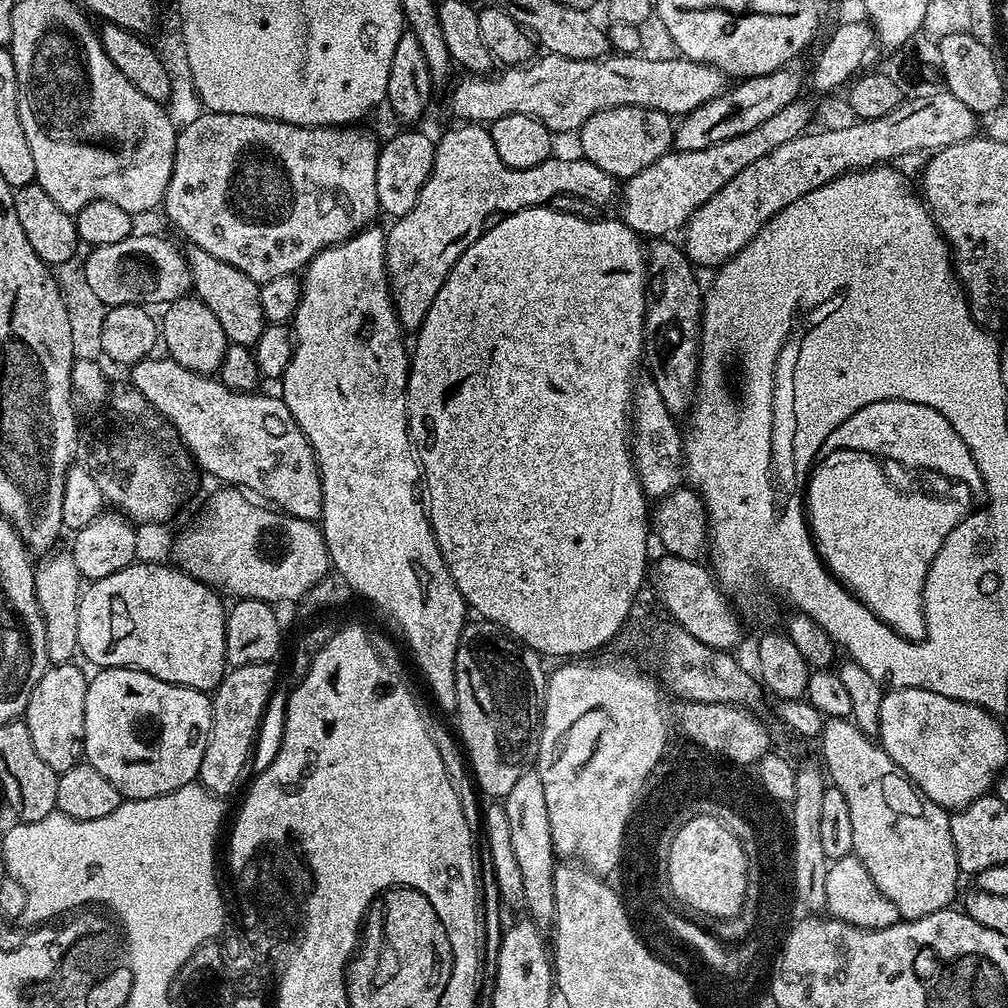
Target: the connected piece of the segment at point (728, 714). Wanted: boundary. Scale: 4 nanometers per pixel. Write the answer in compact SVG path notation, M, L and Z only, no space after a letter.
M714 702L681 703L680 732L688 740L693 740L700 748L713 752L716 756L725 756L736 764L759 765L760 759L770 750L768 732L764 724L749 710L739 704L715 704Z

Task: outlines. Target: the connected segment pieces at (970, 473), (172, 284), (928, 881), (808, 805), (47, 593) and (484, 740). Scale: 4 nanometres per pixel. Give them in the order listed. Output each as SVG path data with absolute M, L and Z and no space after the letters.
M883 400L862 406L858 414L850 414L850 418L826 438L816 456L828 456L832 448L872 448L872 452L888 452L888 456L909 471L932 472L932 476L940 476L940 480L948 480L948 484L960 484L960 488L968 492L968 505L973 508L984 496L984 479L966 442L958 438L958 430L954 430L938 410L918 402Z
M133 234L114 242L111 246L91 249L85 264L86 281L98 294L104 305L142 304L167 306L173 300L189 295L192 275L188 269L188 257L179 252L168 240L160 236Z
M825 719L818 744L824 747L823 767L827 779L835 788L842 790L846 806L850 806L850 823L854 833L852 851L862 866L870 870L874 886L878 886L878 890L882 890L882 894L886 894L886 898L898 906L898 914L905 920L917 920L949 907L956 896L956 883L962 879L962 873L954 854L954 838L950 838L949 813L946 809L923 796L907 774L884 753L879 743L865 736L851 719Z
M819 767L817 768L796 768L796 793L790 802L794 896L799 903L801 900L808 907L807 911L812 914L823 913L828 903L826 874L830 863L826 850L822 850L822 837L818 830L818 814L822 814L822 794L826 787L826 776Z
M53 551L45 555L44 560L35 565L34 590L38 598L40 613L46 626L46 654L52 664L69 663L77 655L78 642L78 606L82 591L82 577L74 566L71 551Z
M476 618L473 621L473 624L472 621L465 623L462 634L458 638L458 650L456 651L456 706L454 715L456 715L456 724L460 727L460 740L464 743L465 750L468 751L468 760L472 763L472 772L476 775L476 780L480 783L481 790L486 795L492 796L488 798L503 798L510 794L510 789L518 782L518 778L522 778L522 774L533 767L536 758L536 747L540 744L540 721L544 715L545 661L539 652L536 652L533 648L527 648L519 640L512 639L497 624L490 624L483 618Z

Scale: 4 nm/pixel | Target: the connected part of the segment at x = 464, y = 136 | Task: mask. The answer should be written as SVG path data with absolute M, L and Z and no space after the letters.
M464 122L460 128L452 128L444 137L435 141L433 169L426 178L418 194L418 202L414 202L414 210L405 216L397 216L391 221L392 229L386 232L386 262L388 263L388 282L392 286L392 302L396 305L396 316L400 320L401 329L419 329L430 310L430 302L434 302L434 294L442 290L442 282L450 274L454 262L462 258L462 254L484 232L486 217L490 214L507 214L523 208L539 208L548 206L556 195L573 195L585 199L587 203L603 206L618 196L618 181L615 176L606 174L594 162L577 158L577 160L556 160L549 158L538 166L529 168L511 168L498 158L498 150L494 150L494 138L487 127L476 122Z

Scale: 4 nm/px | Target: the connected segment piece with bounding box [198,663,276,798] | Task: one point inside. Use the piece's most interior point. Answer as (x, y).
(238, 703)

